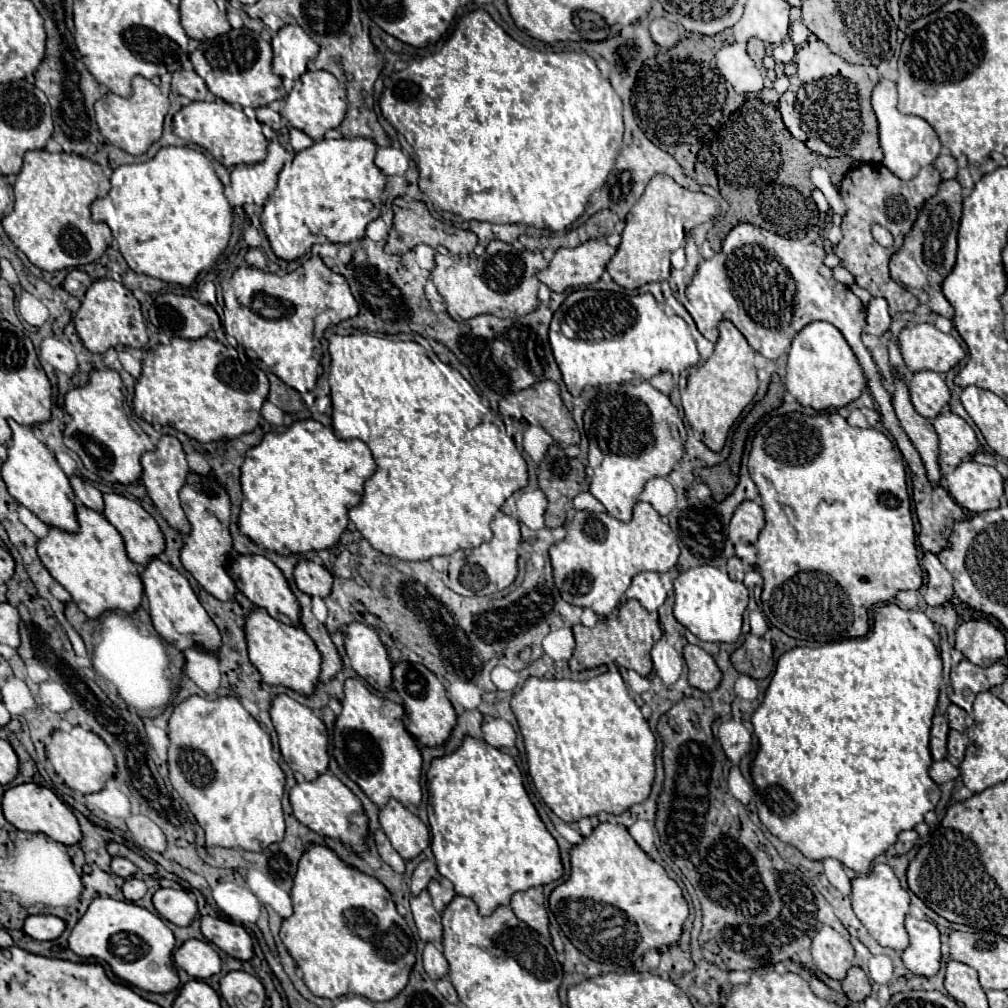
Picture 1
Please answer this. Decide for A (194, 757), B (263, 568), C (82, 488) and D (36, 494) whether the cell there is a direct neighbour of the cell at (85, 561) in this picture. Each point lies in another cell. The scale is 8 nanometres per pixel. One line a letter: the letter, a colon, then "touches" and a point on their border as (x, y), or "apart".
A: apart
B: apart
C: touches (87, 507)
D: touches (76, 519)

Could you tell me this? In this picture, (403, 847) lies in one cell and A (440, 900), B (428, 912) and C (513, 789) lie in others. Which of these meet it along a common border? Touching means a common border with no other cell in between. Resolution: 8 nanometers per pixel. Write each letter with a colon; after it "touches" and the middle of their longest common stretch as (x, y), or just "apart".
A: apart
B: apart
C: touches (430, 834)

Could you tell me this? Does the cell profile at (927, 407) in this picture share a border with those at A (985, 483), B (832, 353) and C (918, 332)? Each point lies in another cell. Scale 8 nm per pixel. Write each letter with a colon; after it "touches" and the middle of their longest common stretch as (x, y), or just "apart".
A: apart
B: apart
C: touches (928, 370)

